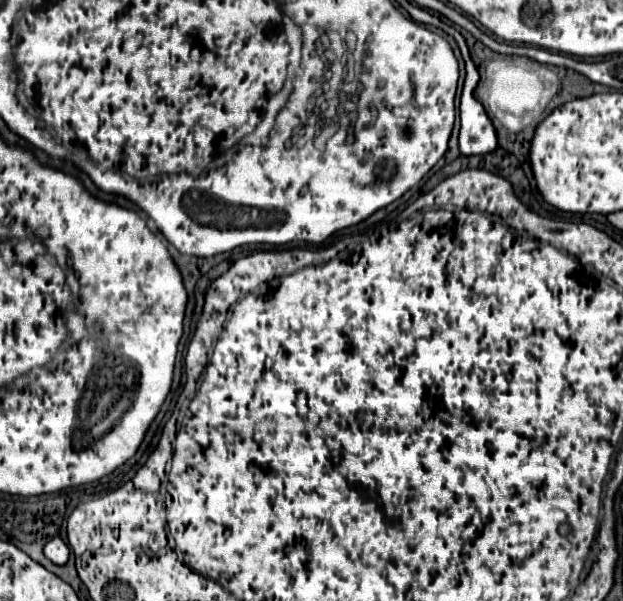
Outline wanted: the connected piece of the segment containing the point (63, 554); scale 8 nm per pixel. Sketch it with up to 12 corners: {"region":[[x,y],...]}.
{"region":[[53,537],[45,545],[45,557],[55,565],[65,565],[69,547]]}

